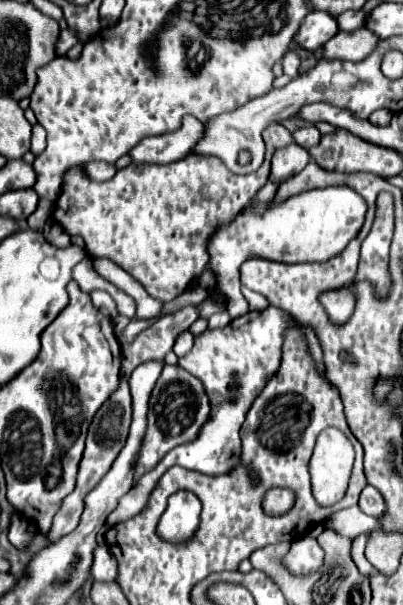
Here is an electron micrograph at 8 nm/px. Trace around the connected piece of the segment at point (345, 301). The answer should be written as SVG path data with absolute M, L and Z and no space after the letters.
M338 289L334 293L322 293L320 303L324 305L334 323L344 323L354 311L354 291Z

